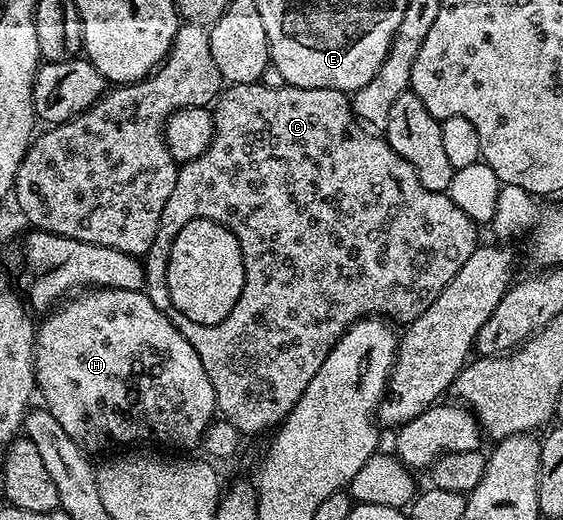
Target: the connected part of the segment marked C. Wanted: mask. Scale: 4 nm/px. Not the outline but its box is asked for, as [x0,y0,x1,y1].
[143,82,479,435]

